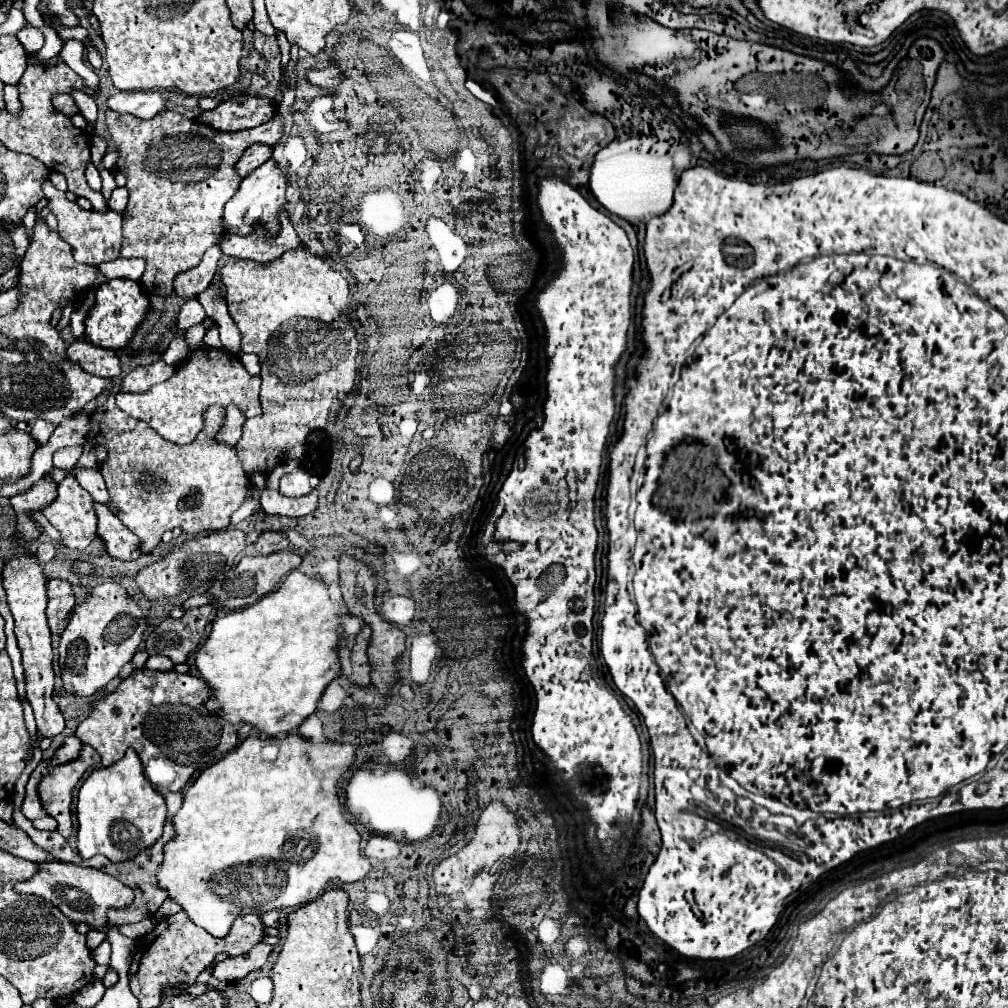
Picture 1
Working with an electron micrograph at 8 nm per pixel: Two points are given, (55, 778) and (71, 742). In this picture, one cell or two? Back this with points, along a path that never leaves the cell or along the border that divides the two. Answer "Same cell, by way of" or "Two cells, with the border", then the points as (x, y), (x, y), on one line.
Two cells, with the border (50, 767), (54, 768), (55, 766), (70, 762), (72, 759), (76, 759), (83, 744)

